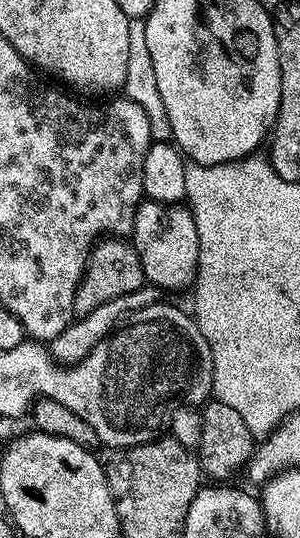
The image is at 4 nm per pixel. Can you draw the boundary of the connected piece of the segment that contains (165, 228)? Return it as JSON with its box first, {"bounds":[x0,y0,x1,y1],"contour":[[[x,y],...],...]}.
{"bounds":[131,199,199,292],"contour":[[[142,199],[135,214],[131,243],[139,254],[146,281],[152,287],[177,292],[180,288],[188,289],[194,283],[199,258],[199,230],[192,212],[184,203],[164,204]]]}

